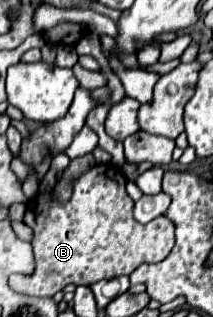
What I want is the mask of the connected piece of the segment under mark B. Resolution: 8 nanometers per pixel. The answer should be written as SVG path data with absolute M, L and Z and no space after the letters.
M96 164L72 184L72 196L68 202L58 202L52 192L40 192L30 200L24 212L24 222L32 228L32 246L36 254L36 270L32 276L20 278L20 292L28 296L54 296L68 284L92 284L102 278L118 278L134 272L140 264L162 262L174 248L174 224L166 216L158 216L148 224L140 224L132 216L134 202L126 194L124 172L114 164Z

